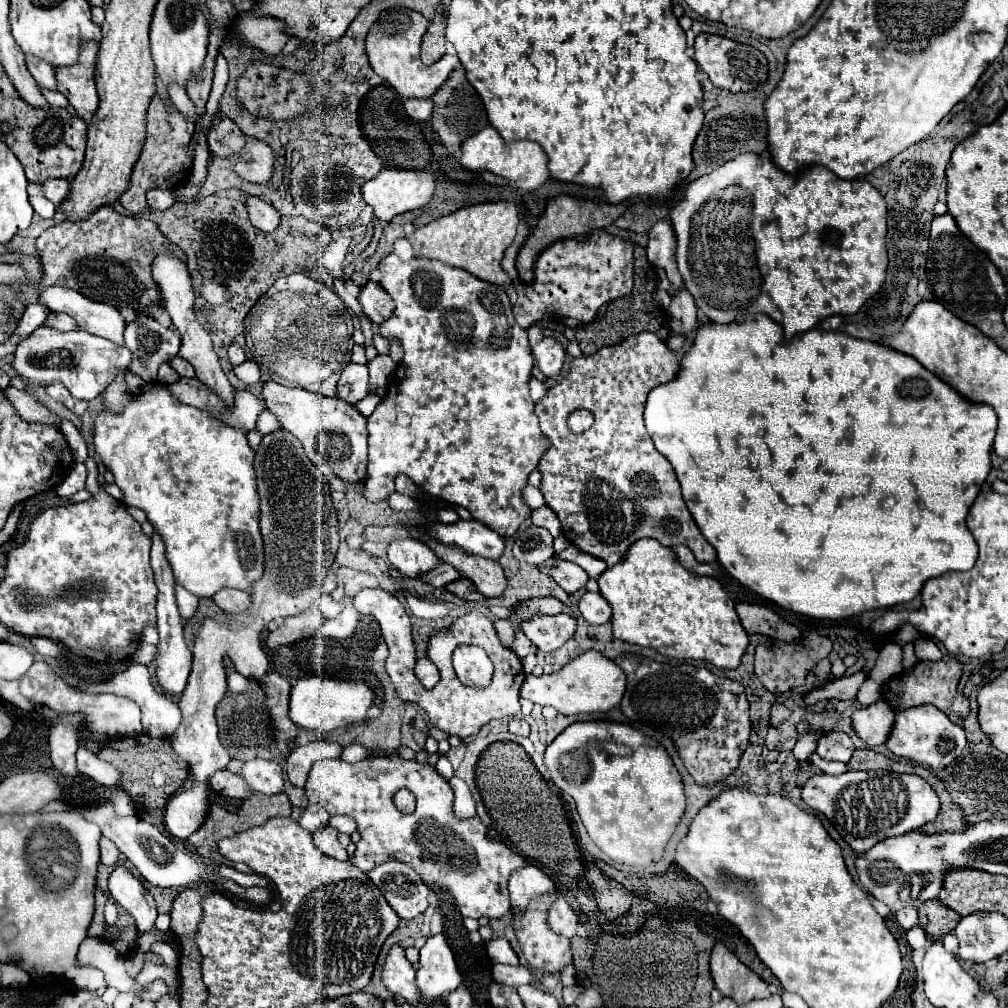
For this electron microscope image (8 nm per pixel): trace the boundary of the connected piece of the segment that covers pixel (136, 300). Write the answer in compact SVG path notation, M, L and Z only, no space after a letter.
M101 206L97 212L93 212L87 220L83 222L61 222L61 224L55 224L51 226L49 230L45 230L37 242L35 242L35 248L37 248L37 254L39 254L39 262L41 262L41 270L43 270L43 276L37 284L29 284L29 286L21 286L17 292L21 294L21 300L29 306L29 304L43 304L41 302L41 292L49 286L63 286L63 288L71 288L71 290L79 290L83 296L89 296L93 300L99 300L99 302L107 302L111 306L117 306L119 302L123 302L123 306L131 306L135 308L137 312L149 312L149 308L153 304L157 306L163 306L161 302L161 290L159 286L155 284L155 280L151 278L151 264L153 264L153 258L161 252L171 252L175 254L181 262L187 264L187 256L185 252L165 240L165 236L161 234L161 230L149 222L149 220L143 220L143 218L131 218L131 216L123 216L123 214L117 214L115 210L109 210L107 206Z

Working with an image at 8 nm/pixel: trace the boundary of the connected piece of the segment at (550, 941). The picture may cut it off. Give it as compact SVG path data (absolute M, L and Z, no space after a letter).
M557 894L545 896L545 900L535 900L533 904L529 904L529 908L523 916L515 914L515 932L517 932L517 940L519 940L519 946L521 946L521 952L527 960L527 964L535 970L543 970L543 972L551 972L551 974L561 972L565 966L569 966L573 962L569 938L549 932L549 926L545 924L545 912L549 910L549 904L553 902L553 898L557 898Z

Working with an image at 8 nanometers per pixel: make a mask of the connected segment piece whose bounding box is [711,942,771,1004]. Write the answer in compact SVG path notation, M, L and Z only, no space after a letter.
M717 942L711 952L711 976L715 988L735 1004L747 1004L757 998L769 998L769 986L749 970L725 944Z

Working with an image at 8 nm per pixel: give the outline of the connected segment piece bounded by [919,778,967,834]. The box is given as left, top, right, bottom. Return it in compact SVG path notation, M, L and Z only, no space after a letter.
M939 778L939 800L941 800L941 808L939 814L933 822L925 824L923 828L919 828L919 832L925 834L937 834L937 832L957 832L957 830L965 830L967 822L965 822L965 812L959 804L953 802L951 794L947 792L945 784Z

